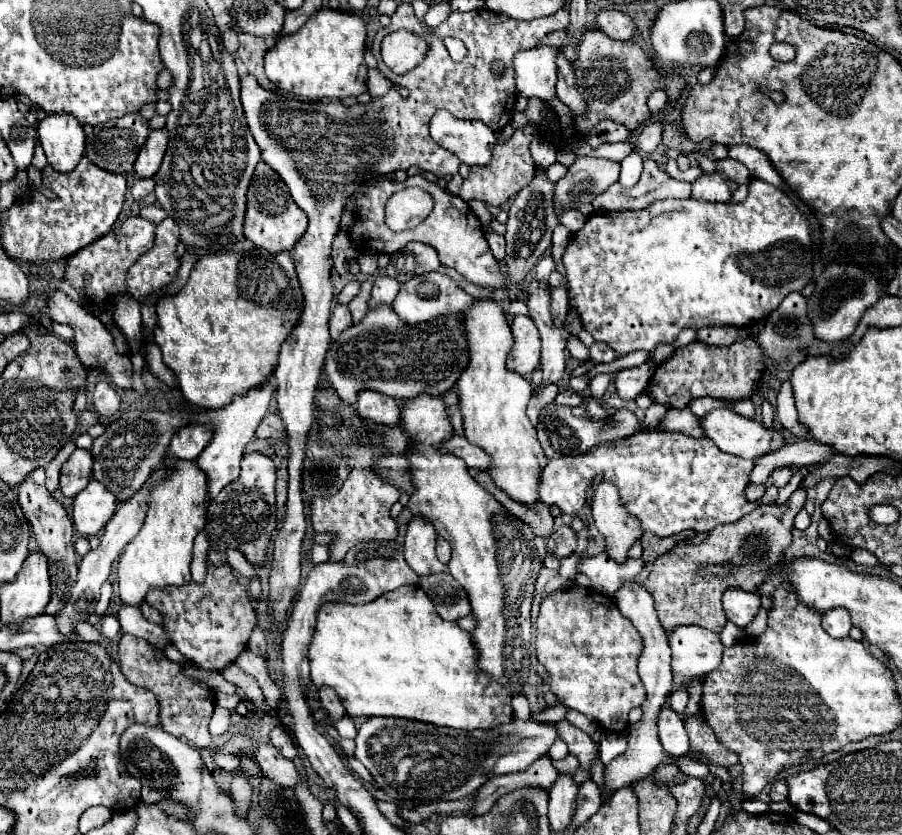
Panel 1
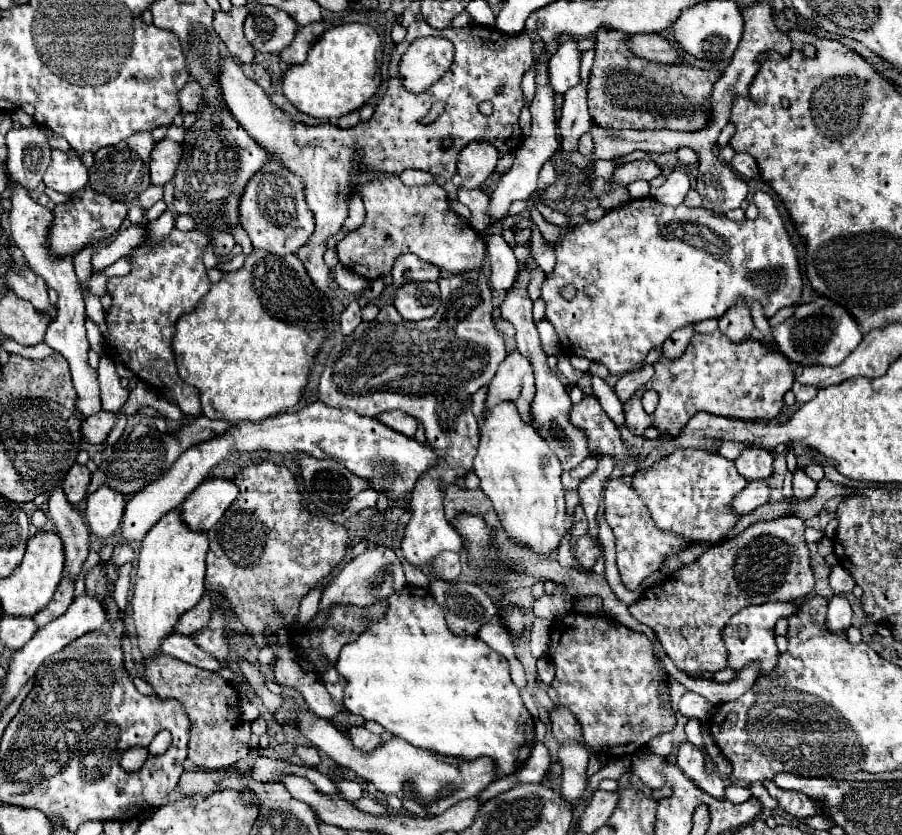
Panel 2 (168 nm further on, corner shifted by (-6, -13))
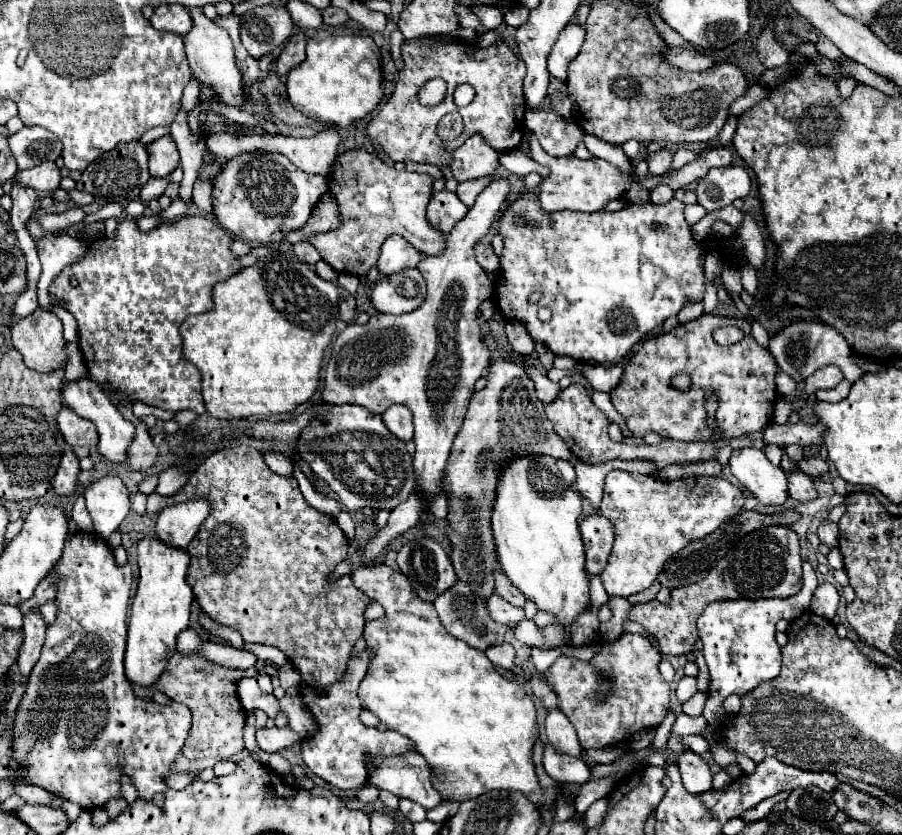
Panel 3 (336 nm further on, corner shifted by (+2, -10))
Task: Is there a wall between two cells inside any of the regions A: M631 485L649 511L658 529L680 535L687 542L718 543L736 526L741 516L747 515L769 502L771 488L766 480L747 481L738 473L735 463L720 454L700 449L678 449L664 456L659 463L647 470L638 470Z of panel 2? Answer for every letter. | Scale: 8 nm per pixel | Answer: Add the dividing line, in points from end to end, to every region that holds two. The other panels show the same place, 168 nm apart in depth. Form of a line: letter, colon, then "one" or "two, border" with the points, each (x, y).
A: two, border (748, 481), (730, 503), (731, 509), (741, 515)

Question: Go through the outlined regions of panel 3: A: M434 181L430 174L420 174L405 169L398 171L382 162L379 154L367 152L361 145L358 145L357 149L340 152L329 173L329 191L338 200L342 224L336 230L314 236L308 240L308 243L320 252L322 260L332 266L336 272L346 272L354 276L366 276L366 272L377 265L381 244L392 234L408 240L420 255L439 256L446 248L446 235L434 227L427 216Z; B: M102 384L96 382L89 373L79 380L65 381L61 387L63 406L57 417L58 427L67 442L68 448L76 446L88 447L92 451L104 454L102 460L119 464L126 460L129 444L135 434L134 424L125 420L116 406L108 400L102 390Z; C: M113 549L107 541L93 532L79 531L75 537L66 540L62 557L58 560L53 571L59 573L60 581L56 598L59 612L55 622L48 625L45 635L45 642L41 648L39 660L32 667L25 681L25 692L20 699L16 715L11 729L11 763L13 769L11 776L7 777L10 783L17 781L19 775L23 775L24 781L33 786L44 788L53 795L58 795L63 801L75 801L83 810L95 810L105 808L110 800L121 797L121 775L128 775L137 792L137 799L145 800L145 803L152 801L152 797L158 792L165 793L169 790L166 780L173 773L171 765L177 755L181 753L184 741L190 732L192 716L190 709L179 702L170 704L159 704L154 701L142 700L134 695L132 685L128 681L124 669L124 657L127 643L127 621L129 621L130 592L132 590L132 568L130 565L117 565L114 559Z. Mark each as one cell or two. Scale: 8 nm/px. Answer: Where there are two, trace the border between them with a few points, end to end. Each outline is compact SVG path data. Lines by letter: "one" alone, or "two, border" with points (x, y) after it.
A: one
B: two, border (66, 407), (70, 407), (78, 415), (89, 419), (94, 424), (98, 435), (96, 450)
C: one

